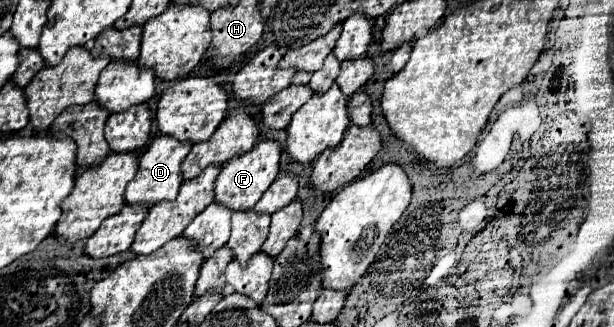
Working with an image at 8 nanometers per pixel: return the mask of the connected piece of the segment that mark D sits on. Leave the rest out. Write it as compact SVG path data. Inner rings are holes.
M157 136L151 142L151 146L143 152L135 178L127 184L125 204L141 204L141 206L151 208L157 202L175 200L177 192L179 192L179 186L183 182L183 178L181 178L181 162L185 160L189 150L191 150L189 142L179 142L179 140L171 138L171 136Z

